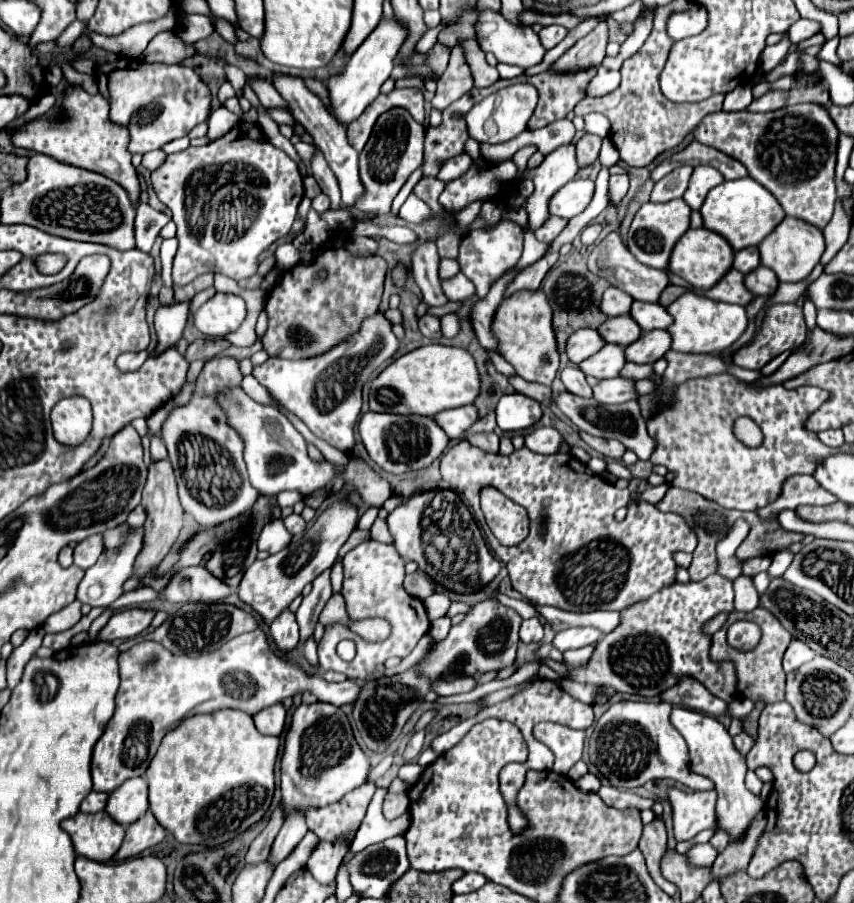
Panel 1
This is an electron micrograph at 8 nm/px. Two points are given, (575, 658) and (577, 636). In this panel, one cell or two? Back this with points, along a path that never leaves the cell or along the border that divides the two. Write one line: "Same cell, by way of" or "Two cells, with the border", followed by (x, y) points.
Two cells, with the border (563, 654), (564, 651), (581, 649), (586, 645), (596, 644)

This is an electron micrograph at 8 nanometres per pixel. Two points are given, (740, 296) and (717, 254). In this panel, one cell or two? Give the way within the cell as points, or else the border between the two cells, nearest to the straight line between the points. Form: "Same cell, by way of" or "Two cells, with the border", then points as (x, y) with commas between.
Two cells, with the border (702, 292), (714, 287), (733, 268)

